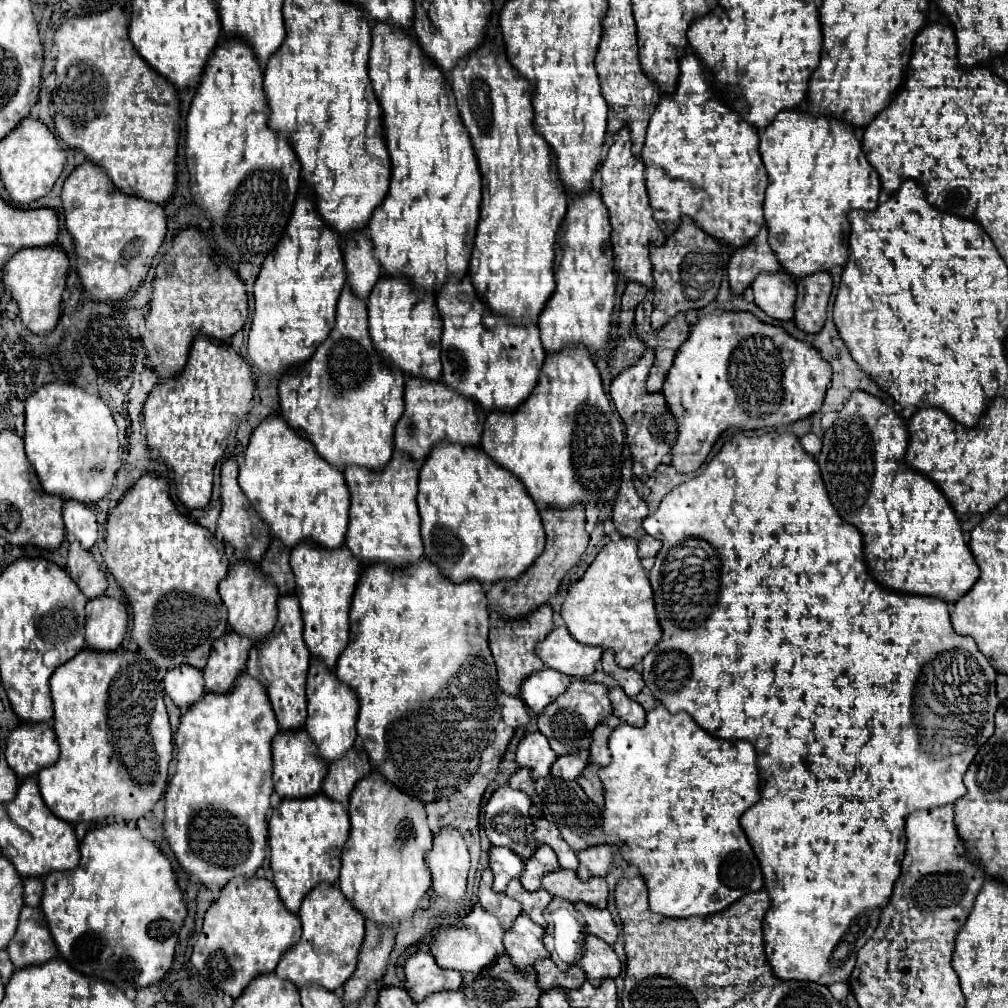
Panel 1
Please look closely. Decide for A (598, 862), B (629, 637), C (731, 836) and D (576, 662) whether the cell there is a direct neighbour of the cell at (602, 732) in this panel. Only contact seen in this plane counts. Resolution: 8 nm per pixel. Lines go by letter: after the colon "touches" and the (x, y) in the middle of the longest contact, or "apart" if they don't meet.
A: apart
B: apart
C: touches (609, 749)
D: apart

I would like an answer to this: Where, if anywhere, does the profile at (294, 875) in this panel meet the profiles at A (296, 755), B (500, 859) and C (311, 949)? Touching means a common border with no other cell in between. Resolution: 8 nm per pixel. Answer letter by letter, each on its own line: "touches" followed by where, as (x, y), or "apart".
A: touches (301, 798)
B: apart
C: touches (312, 889)

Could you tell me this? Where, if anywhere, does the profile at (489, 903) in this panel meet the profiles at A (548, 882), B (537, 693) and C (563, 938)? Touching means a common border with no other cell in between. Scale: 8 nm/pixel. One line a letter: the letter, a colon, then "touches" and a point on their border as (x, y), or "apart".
A: apart
B: apart
C: apart

